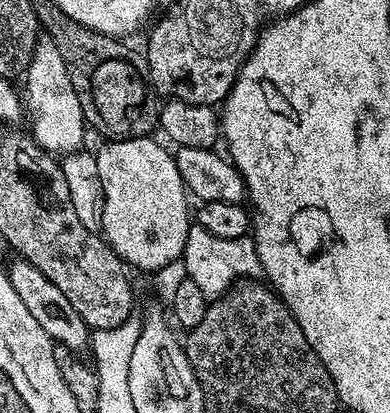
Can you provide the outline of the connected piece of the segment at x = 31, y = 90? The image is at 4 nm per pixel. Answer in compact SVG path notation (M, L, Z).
M48 34L38 36L36 48L29 60L25 75L27 82L27 110L32 116L33 129L31 134L38 145L46 152L55 156L65 156L78 151L84 144L87 125L79 96L75 93L75 86L71 83L71 76L67 71L66 63Z

